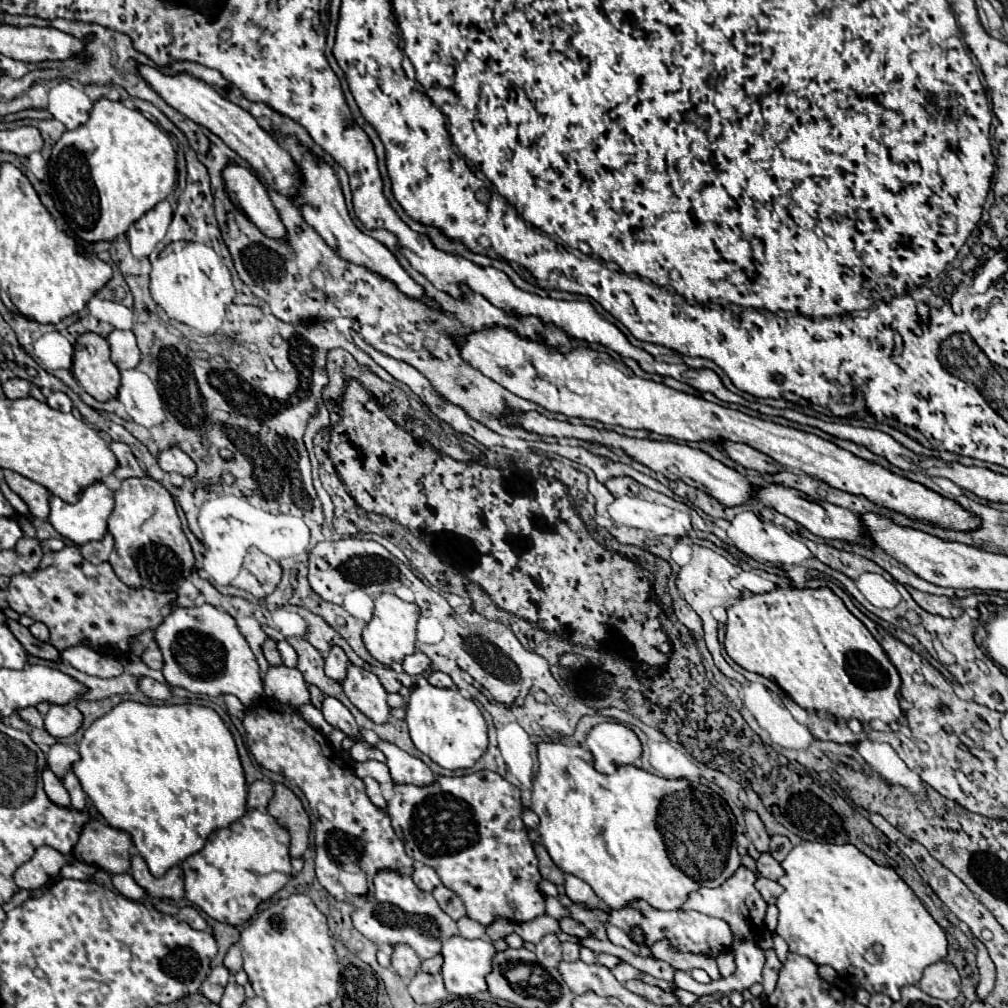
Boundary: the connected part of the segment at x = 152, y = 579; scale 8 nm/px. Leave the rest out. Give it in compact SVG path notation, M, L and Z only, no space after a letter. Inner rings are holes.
M133 477L121 481L113 497L115 507L109 515L109 533L115 539L115 553L109 557L109 563L115 575L133 589L147 587L159 593L177 591L191 575L195 559L169 491L151 477Z

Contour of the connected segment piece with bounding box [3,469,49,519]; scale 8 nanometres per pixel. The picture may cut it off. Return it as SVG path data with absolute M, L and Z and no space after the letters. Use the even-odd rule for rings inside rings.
M5 469L3 475L5 475L5 481L11 487L11 491L17 493L25 501L31 515L37 519L47 519L47 515L49 515L49 491L43 485L39 485L39 483L35 483L35 481L15 473L15 471Z

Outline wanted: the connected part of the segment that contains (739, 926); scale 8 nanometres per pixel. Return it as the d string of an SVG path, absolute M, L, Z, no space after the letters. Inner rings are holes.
M739 867L723 885L715 887L715 889L709 889L709 887L701 887L699 891L687 895L687 901L683 903L683 911L687 909L695 909L695 911L701 911L705 915L711 915L711 917L719 917L723 921L727 921L733 929L733 935L735 935L735 941L733 941L733 955L735 955L735 973L721 979L721 981L713 981L705 987L699 987L699 983L685 971L675 971L675 985L679 989L685 989L685 991L691 991L695 995L707 995L707 993L731 993L731 991L739 991L743 993L745 989L749 989L753 983L759 983L761 981L761 971L763 971L763 965L765 965L765 955L763 951L759 949L757 945L757 935L763 933L765 925L763 925L763 917L765 917L765 909L767 909L767 903L761 899L759 891L755 889L755 881L757 877L747 869L747 867Z

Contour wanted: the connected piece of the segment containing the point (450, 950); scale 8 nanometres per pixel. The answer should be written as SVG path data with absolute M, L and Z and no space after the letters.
M451 937L443 941L443 979L445 979L445 987L449 993L459 995L459 997L469 997L475 995L479 991L487 991L487 981L485 977L491 973L491 959L495 957L495 947L493 943L485 941L485 939L465 939L465 937Z

